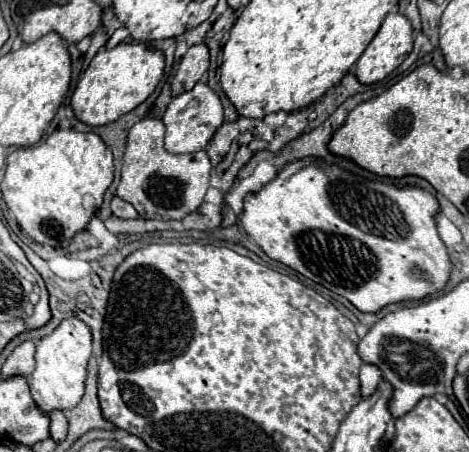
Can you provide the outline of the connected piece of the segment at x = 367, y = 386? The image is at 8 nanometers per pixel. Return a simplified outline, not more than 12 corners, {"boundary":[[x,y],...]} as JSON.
{"boundary":[[363,364],[361,394],[369,396],[381,382],[377,366]]}

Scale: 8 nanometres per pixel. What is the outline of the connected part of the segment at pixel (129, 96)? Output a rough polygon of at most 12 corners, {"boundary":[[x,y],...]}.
{"boundary":[[143,42],[99,50],[71,106],[115,122],[159,84],[165,56]]}

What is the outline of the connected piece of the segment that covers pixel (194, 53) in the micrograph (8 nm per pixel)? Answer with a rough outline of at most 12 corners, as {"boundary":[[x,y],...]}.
{"boundary":[[195,44],[179,62],[173,96],[191,90],[209,68],[209,48]]}

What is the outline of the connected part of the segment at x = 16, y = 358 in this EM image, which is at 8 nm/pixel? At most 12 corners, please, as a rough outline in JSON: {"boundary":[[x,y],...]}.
{"boundary":[[25,340],[5,360],[3,378],[27,378],[35,368],[35,342]]}

